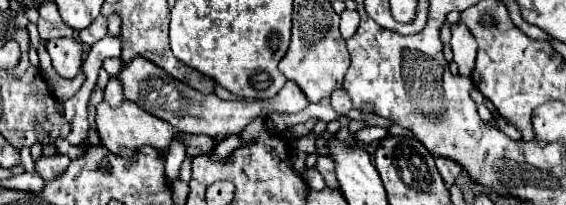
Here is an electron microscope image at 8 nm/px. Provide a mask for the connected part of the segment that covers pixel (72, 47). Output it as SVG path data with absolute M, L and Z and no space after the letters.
M76 38L50 40L50 42L46 42L46 50L48 50L50 58L52 58L52 64L54 64L56 72L62 78L72 80L80 72L84 48Z

